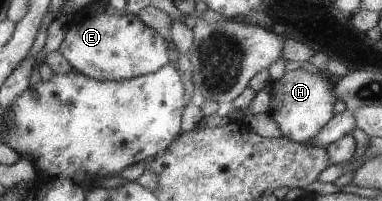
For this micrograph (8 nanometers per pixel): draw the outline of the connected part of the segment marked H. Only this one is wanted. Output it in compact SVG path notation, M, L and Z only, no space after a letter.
M309 62L297 70L284 73L278 81L269 83L276 86L273 94L273 101L276 103L273 105L271 115L278 124L281 137L285 139L308 144L336 115L337 98L333 88L335 80L326 73L317 71Z

